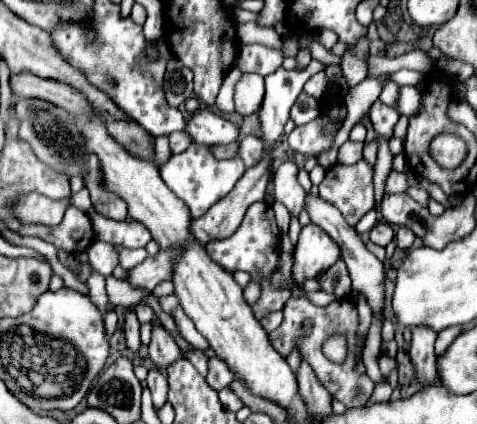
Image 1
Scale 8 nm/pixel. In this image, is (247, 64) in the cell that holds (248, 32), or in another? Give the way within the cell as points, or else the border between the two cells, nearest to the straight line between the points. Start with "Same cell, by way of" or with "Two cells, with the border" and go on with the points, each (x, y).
Two cells, with the border (240, 45), (261, 44), (265, 45), (265, 47), (281, 50)

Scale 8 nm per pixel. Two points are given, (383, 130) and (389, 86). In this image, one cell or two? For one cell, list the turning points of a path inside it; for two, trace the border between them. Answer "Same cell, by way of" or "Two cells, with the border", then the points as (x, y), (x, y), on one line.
Two cells, with the border (379, 100), (382, 101), (382, 103), (388, 105), (388, 107), (393, 107), (394, 109), (396, 109)

